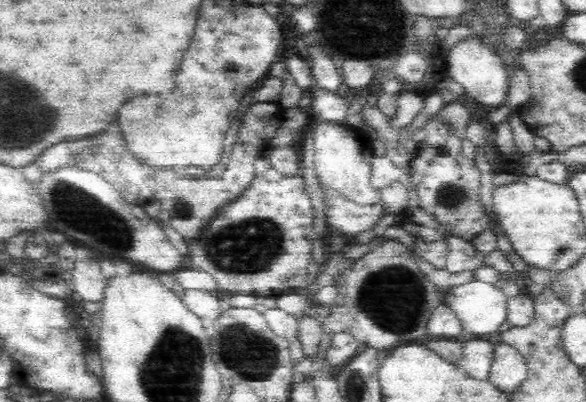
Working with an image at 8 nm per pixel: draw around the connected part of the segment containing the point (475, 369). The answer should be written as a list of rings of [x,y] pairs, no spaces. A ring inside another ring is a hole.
[[[468,340],[464,342],[462,356],[458,364],[464,368],[466,375],[474,380],[490,381],[490,373],[495,355],[495,342],[488,340]]]

